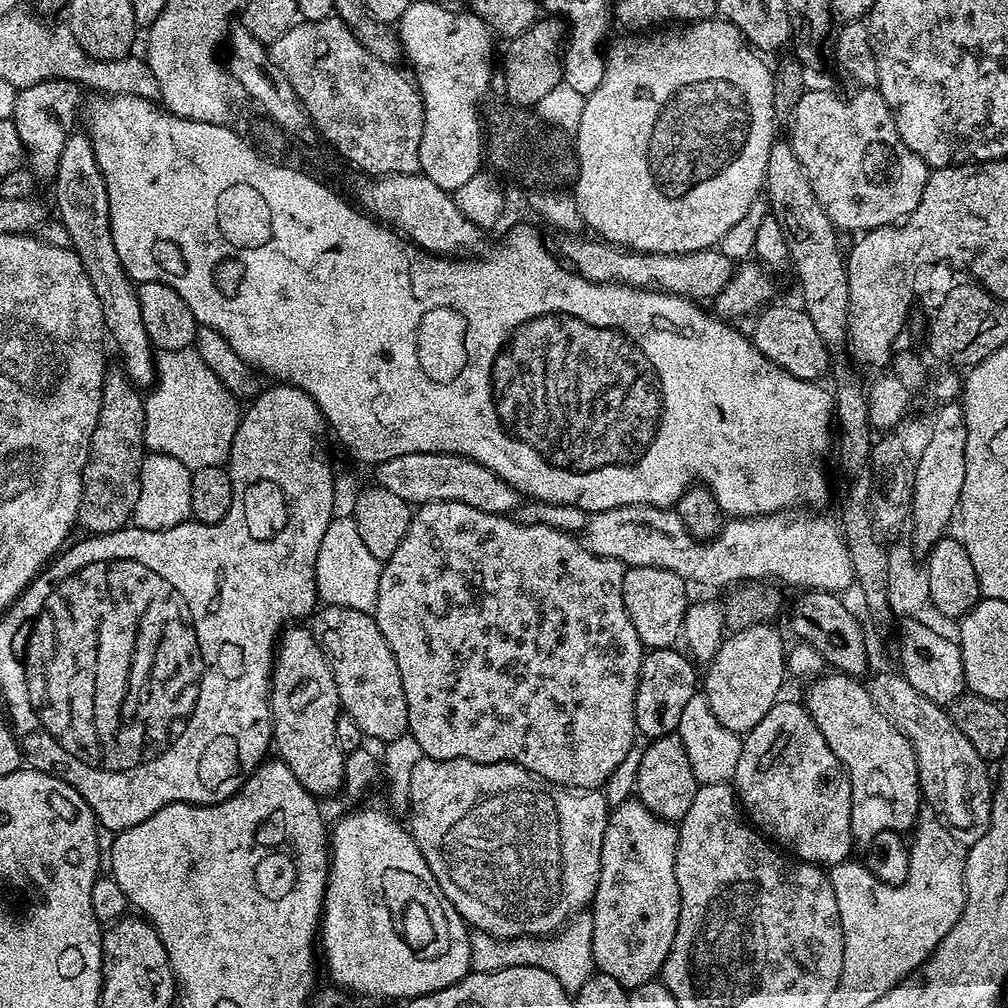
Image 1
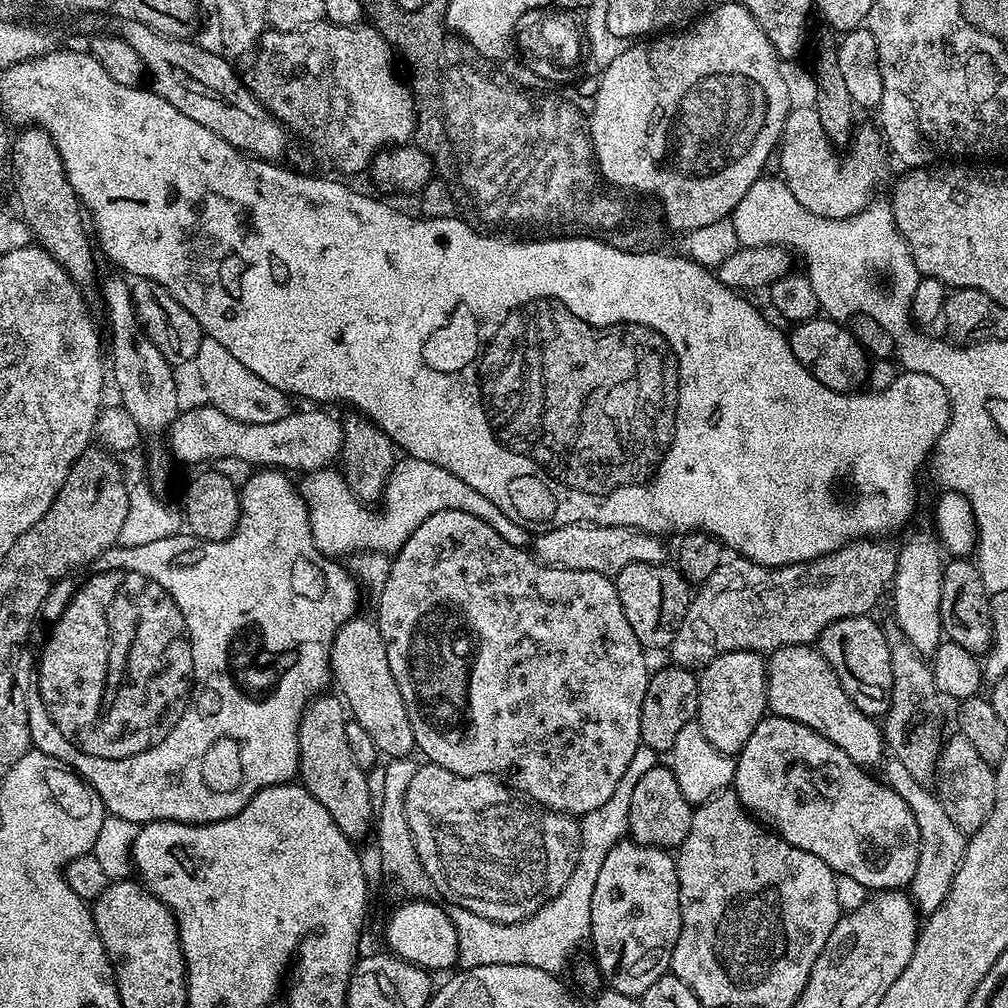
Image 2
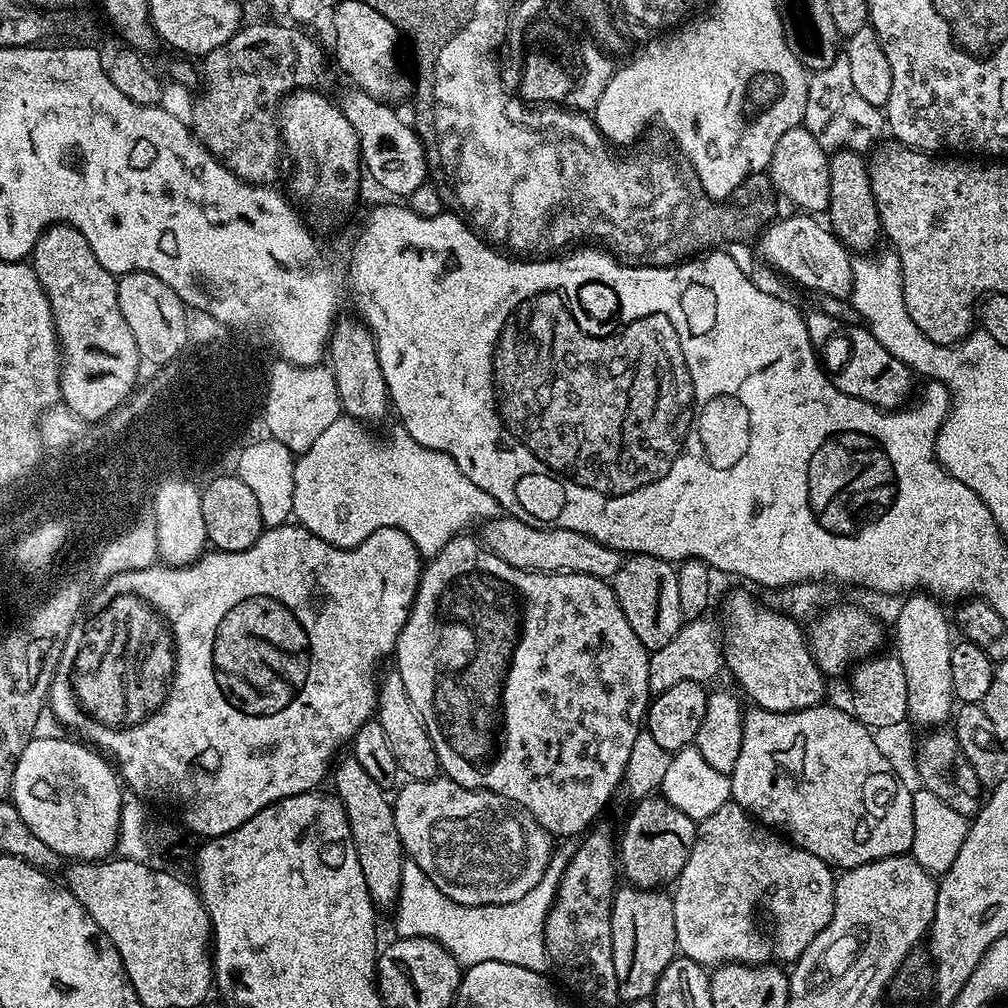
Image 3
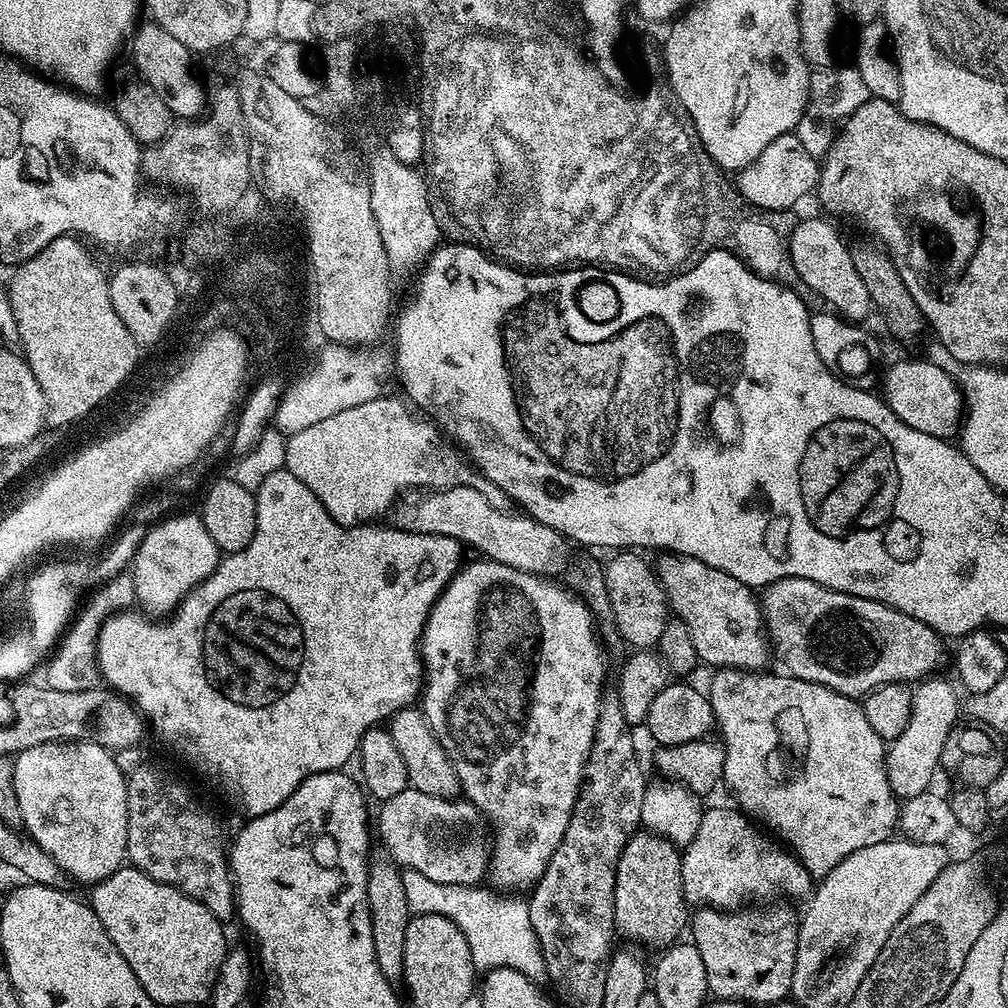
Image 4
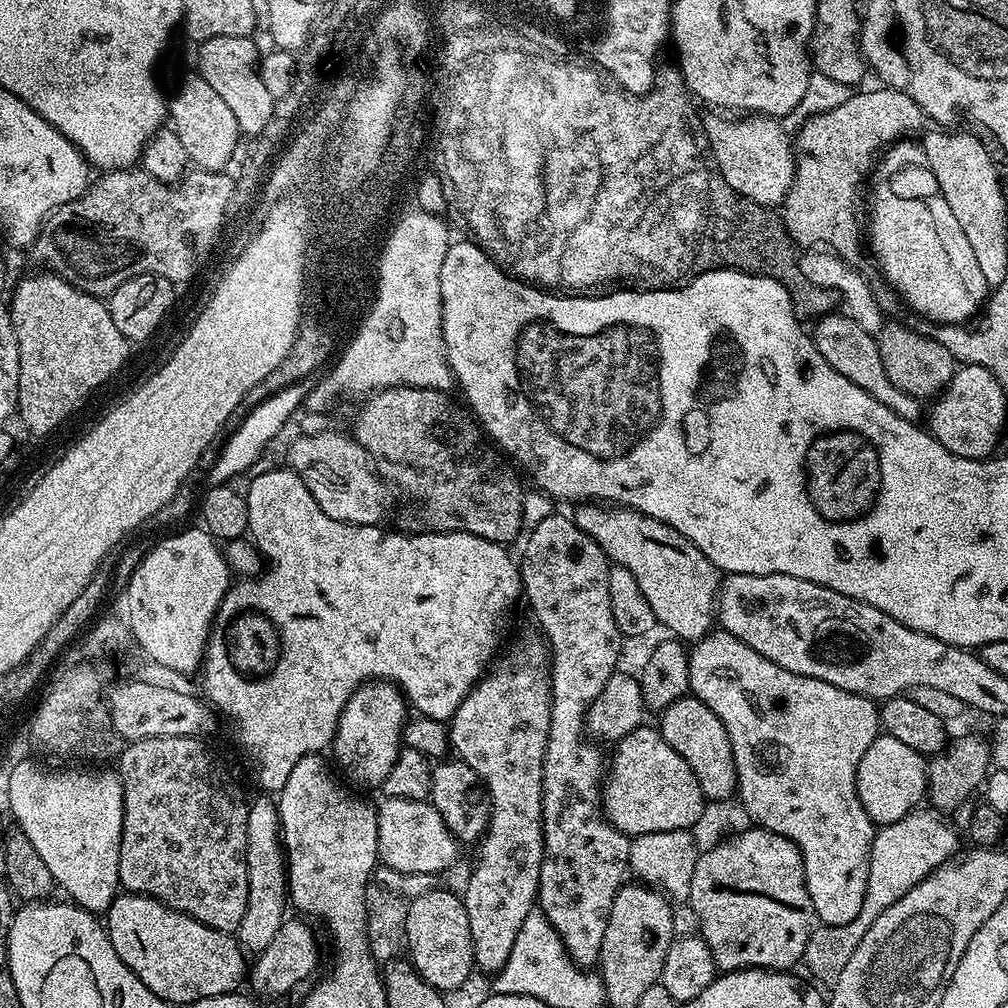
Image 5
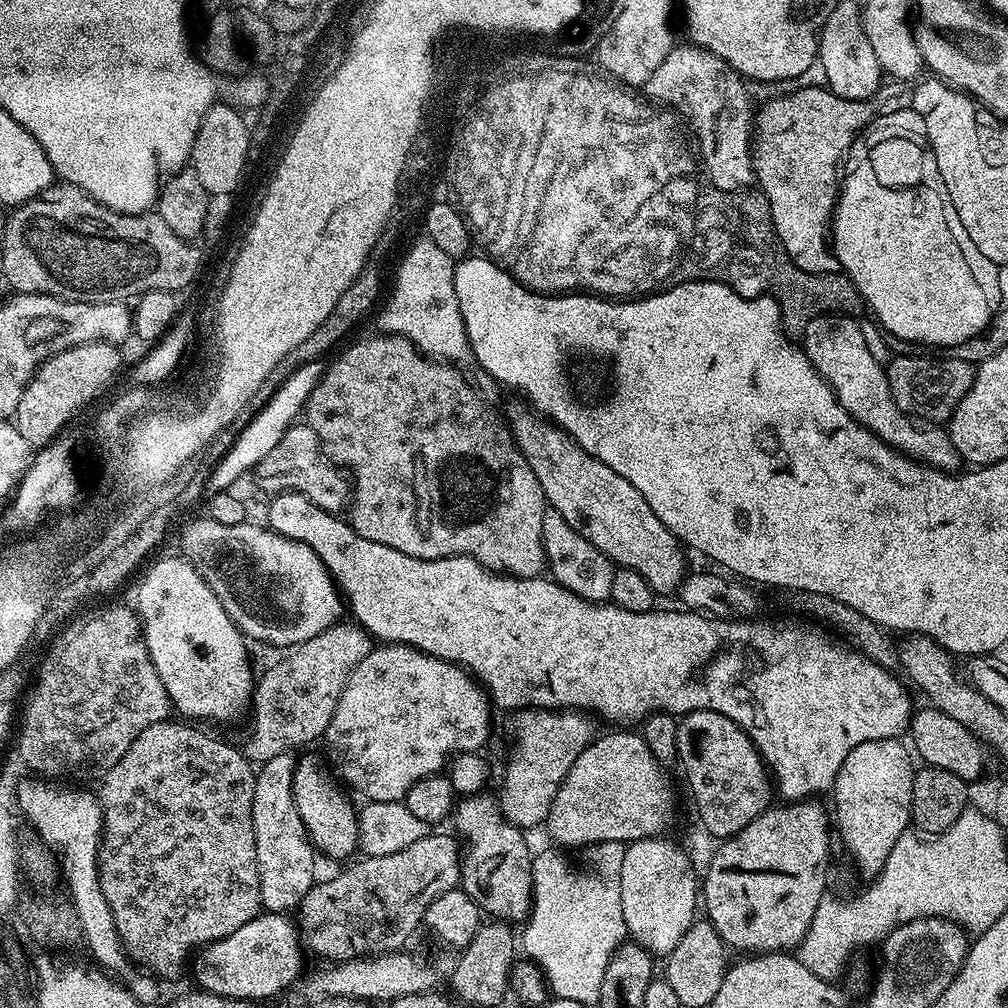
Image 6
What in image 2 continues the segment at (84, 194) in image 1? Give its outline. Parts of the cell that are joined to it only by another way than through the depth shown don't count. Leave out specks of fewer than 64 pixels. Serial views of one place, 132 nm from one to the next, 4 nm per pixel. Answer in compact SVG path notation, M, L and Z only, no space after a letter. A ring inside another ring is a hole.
M123 275L108 276L100 288L104 299L104 308L108 311L108 332L112 335L112 352L110 348L110 372L116 375L116 388L120 391L119 403L134 418L141 433L167 433L171 424L179 415L180 408L175 389L173 364L150 342L138 314L134 310L132 284Z

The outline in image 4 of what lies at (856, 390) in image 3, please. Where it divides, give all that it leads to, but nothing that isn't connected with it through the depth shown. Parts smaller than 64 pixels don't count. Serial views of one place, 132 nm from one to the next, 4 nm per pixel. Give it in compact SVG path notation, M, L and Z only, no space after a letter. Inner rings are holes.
M927 358L900 360L890 365L884 376L882 399L898 419L910 426L910 430L930 434L939 440L948 440L959 433L966 411L955 376L942 366L934 366Z

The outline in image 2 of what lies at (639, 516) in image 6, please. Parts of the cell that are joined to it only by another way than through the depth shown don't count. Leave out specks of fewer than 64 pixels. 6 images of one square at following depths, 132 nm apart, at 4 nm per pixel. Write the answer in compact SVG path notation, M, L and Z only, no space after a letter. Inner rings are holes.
M799 644L778 648L766 660L768 666L768 712L774 716L781 716L787 720L798 722L807 728L813 728L822 738L834 742L855 764L861 766L879 765L886 756L886 745L881 725L873 717L862 714L854 702L850 702L850 694L842 690L842 682L838 682L838 674L826 662L819 647Z

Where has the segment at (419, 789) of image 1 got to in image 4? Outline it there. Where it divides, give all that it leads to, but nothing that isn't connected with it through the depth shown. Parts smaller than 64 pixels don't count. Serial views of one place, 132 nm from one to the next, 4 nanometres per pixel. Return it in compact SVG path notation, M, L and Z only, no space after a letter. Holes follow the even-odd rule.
M408 787L402 790L402 794L394 794L394 798L383 801L379 805L380 808L380 840L379 843L388 851L393 860L400 865L401 869L409 872L417 872L418 874L426 874L426 878L430 878L430 882L442 882L443 884L474 884L479 885L481 881L488 875L488 862L490 859L489 849L476 836L468 836L468 831L475 826L476 823L481 823L482 813L480 809L473 806L473 804L466 798L457 798L455 800L447 800L446 798L438 798L430 794L422 794L422 790L414 790Z

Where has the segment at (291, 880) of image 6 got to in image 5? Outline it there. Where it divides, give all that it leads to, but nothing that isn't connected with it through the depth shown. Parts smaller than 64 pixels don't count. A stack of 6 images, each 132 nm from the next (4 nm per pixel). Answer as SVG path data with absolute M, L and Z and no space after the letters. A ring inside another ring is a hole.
M260 794L256 801L248 804L246 818L246 866L248 867L248 897L246 914L238 929L241 948L249 953L258 954L266 950L278 926L286 919L284 907L289 907L288 878L286 875L286 853L280 830L280 809L275 799Z

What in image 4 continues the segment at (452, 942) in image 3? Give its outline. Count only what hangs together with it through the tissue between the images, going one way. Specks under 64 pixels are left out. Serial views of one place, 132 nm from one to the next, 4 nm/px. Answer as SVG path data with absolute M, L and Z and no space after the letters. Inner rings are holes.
M407 870L402 871L402 887L406 889L406 902L412 913L417 916L442 914L442 918L450 918L450 922L454 922L454 926L466 934L472 965L476 969L516 970L537 982L547 977L540 943L530 926L527 899L516 894L495 894L487 887L484 889L484 886L474 884L430 882L426 874Z

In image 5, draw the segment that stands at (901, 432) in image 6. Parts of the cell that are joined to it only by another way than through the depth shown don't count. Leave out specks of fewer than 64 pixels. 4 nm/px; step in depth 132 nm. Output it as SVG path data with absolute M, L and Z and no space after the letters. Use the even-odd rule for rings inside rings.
M842 314L819 317L815 321L814 327L810 332L812 341L818 346L822 358L826 358L826 362L830 362L830 366L834 366L834 370L838 370L838 374L850 378L850 382L854 382L854 386L858 386L862 390L866 390L866 394L878 398L878 402L882 402L882 406L890 406L890 410L894 410L894 414L898 414L898 418L906 418L913 422L921 419L921 401L915 396L898 390L898 386L894 386L894 382L890 382L890 378L886 378L886 369L882 366L882 358L878 354L876 337L873 333L862 330L862 326L850 322L850 318L846 318Z

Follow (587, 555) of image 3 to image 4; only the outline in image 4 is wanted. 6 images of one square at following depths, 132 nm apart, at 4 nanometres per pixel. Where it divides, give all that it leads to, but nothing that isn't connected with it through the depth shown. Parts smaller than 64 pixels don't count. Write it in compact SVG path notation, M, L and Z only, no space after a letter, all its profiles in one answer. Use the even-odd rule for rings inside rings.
M455 484L453 488L404 494L391 509L391 523L403 532L429 532L454 538L462 546L468 547L469 544L481 557L502 566L514 566L514 570L556 576L556 573L563 573L567 569L570 544L563 534L527 514L515 516L512 512L503 512L495 508L484 495L481 489L461 484Z

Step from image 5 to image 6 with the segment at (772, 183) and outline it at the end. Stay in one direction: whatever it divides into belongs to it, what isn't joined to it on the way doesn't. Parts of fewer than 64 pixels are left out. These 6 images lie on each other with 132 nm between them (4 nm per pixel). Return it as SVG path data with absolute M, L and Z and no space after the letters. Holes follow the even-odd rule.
M677 43L670 54L662 58L662 66L658 66L658 70L654 70L654 74L650 74L650 78L642 86L643 95L657 105L667 106L678 114L681 121L688 120L701 150L704 151L707 179L714 187L721 188L723 192L747 189L754 180L754 104L752 108L752 100L748 97L749 85L745 77L705 48L683 43Z

